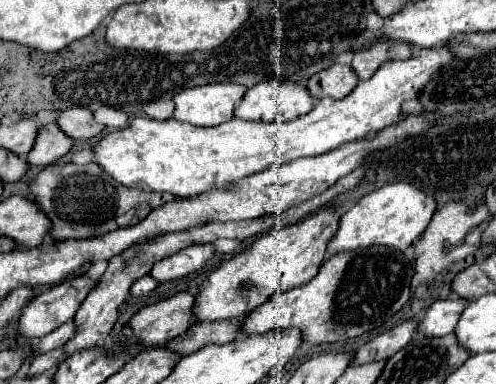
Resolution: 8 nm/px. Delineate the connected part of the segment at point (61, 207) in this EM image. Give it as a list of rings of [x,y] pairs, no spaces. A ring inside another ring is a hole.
[[[97,162],[79,166],[79,164],[53,164],[47,166],[33,182],[31,190],[37,196],[35,200],[51,218],[53,228],[51,236],[57,240],[83,240],[103,236],[117,228],[133,226],[141,222],[155,208],[177,200],[177,196],[165,192],[143,192],[139,188],[127,188],[113,180]]]

